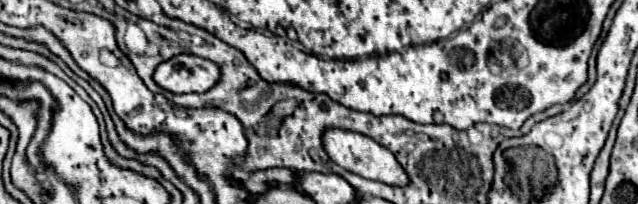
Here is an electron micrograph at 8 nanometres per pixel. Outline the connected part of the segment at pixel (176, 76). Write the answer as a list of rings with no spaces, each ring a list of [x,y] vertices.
[[[180,54],[156,68],[154,80],[174,92],[208,92],[220,82],[220,68],[212,60],[194,54]]]

